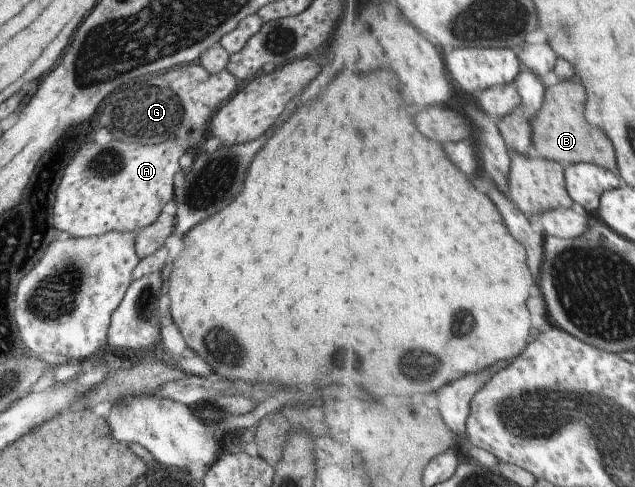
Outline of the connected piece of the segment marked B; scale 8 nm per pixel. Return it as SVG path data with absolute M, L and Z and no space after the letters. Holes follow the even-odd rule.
M577 77L567 82L555 79L550 83L539 114L531 120L534 151L547 160L559 162L564 169L579 163L595 163L609 170L619 168L613 142L605 136L603 130L591 126L587 120L587 99L587 89ZM597 132L601 132L599 138Z

